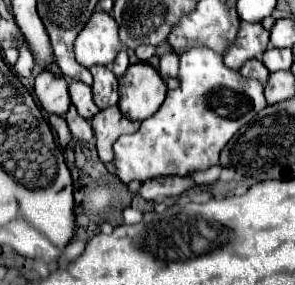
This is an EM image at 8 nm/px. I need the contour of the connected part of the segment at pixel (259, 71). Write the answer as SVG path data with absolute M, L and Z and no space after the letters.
M255 58L249 60L249 62L245 62L239 72L241 72L241 76L245 76L245 78L255 78L255 80L259 80L261 84L265 84L267 78L269 78L269 70L263 66L261 60L255 60Z

